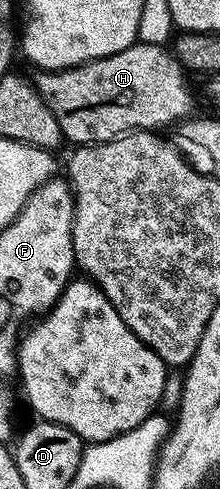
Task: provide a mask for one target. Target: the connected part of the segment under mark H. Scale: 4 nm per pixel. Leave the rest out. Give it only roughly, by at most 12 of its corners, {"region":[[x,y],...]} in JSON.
{"region":[[141,41],[36,89],[65,142],[163,130],[193,112],[186,70]]}

